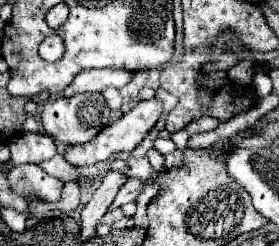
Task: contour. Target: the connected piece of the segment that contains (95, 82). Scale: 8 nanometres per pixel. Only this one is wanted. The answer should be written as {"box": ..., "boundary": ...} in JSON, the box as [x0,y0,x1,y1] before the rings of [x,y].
{"box":[65,68,133,96],"boundary":[[[103,68],[103,70],[83,70],[79,76],[71,82],[71,86],[65,90],[65,96],[81,94],[81,92],[103,92],[105,88],[123,88],[133,74],[127,74],[127,70],[115,70],[115,68]]]}

